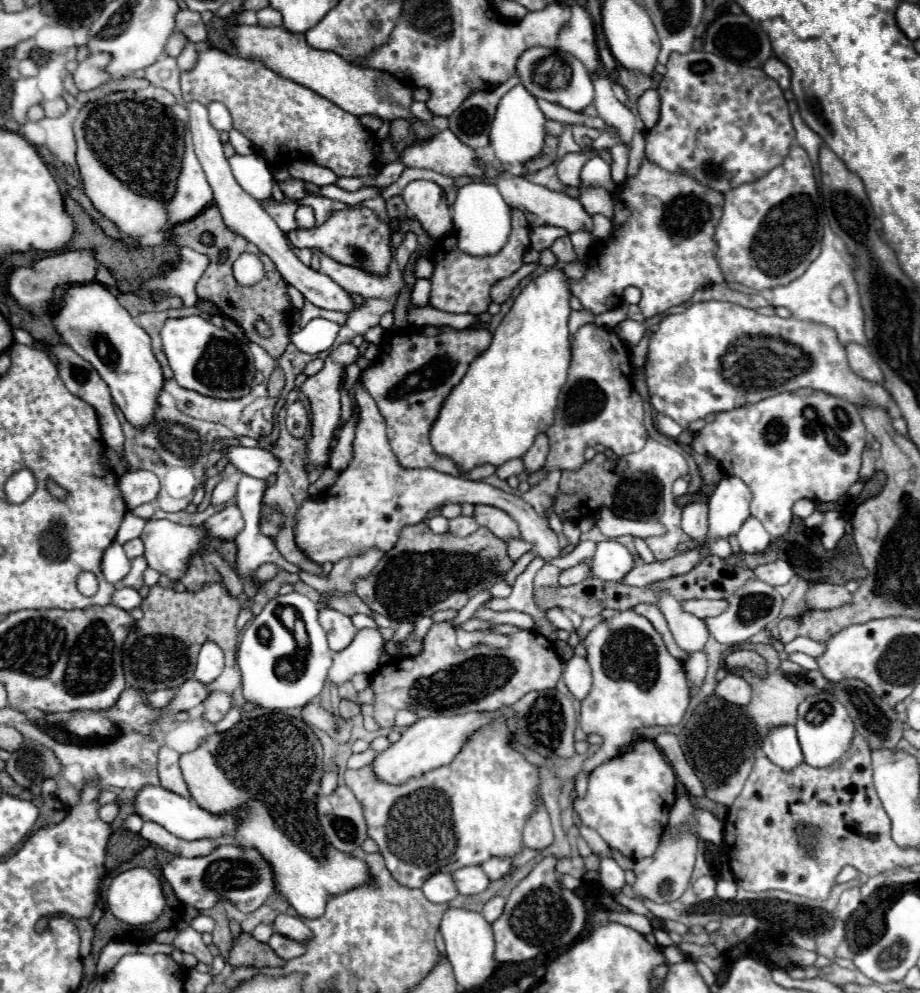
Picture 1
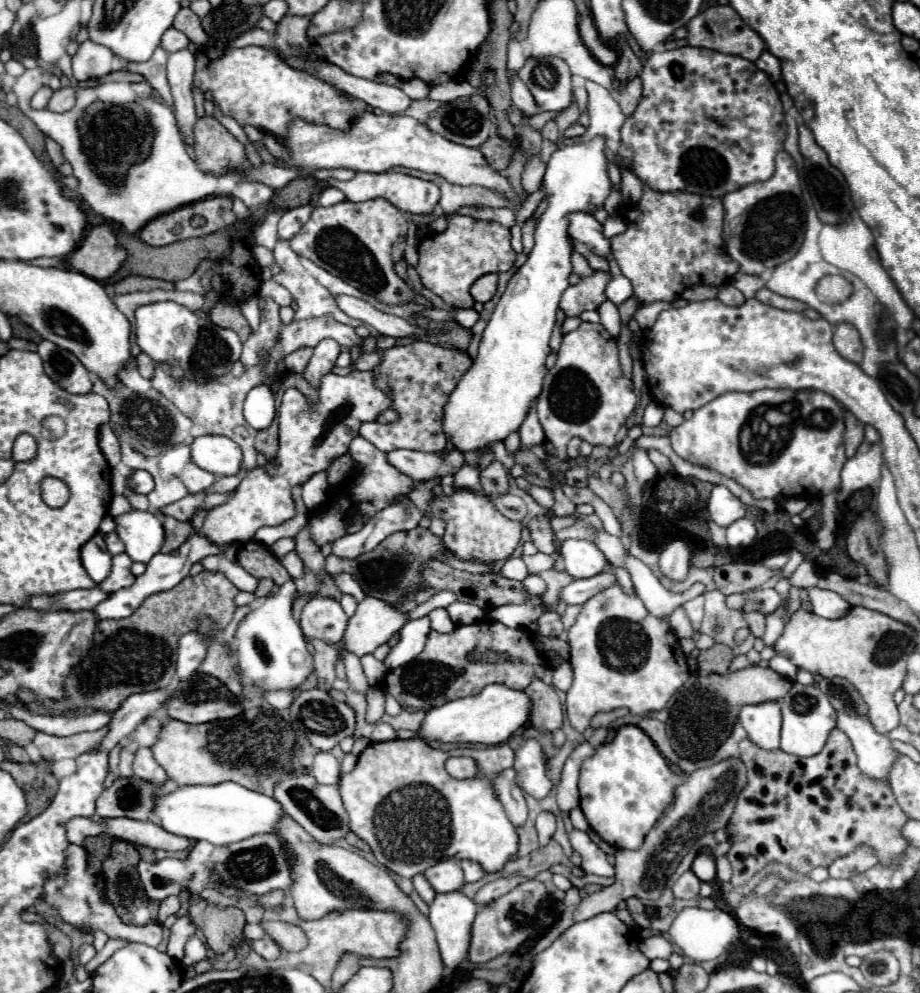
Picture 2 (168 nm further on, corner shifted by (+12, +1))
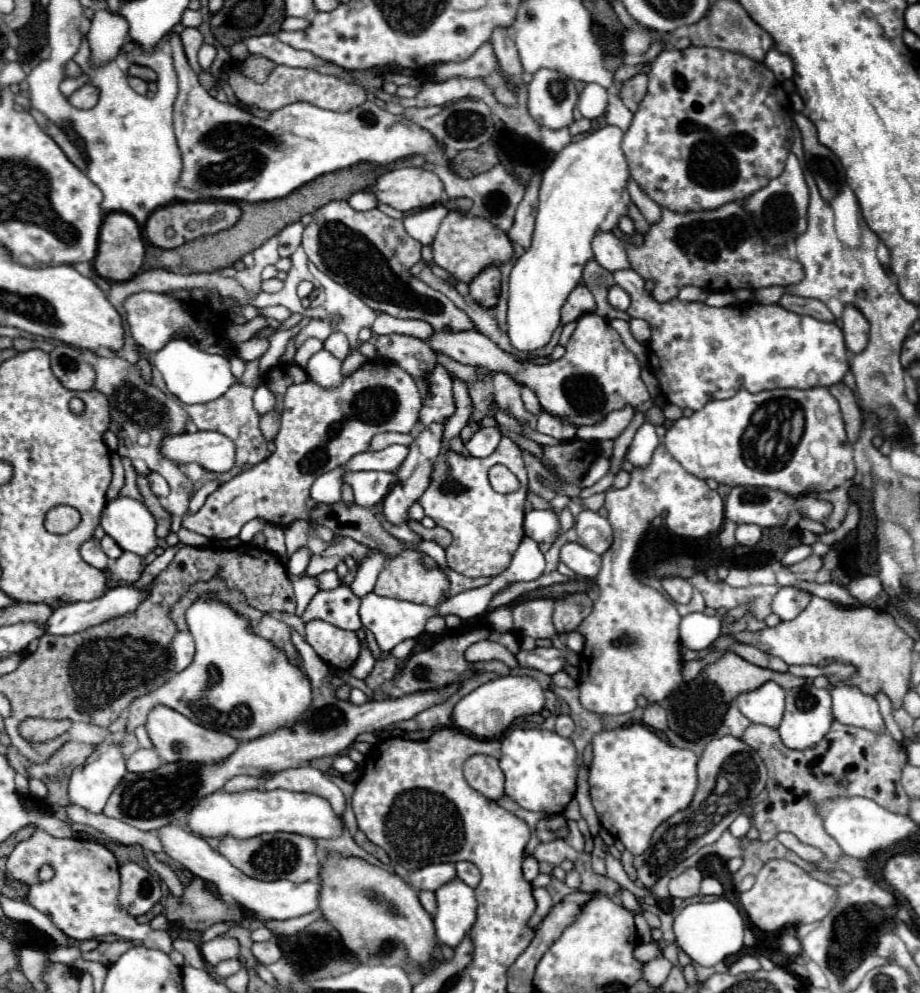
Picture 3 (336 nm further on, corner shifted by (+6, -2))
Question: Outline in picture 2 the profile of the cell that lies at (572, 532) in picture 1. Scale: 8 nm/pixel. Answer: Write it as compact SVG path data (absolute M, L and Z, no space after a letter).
M564 540L560 552L566 564L566 572L572 578L596 576L608 564L606 556L590 540Z

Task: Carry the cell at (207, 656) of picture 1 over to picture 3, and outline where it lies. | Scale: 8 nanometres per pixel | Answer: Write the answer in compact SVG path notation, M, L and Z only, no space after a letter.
M176 633L172 641L172 651L174 651L174 671L186 669L192 659L194 659L194 639L190 633Z

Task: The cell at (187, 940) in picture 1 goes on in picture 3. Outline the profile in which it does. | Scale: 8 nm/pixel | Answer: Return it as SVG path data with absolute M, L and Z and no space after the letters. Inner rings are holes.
M36 827L30 839L20 841L14 851L8 855L6 873L16 879L22 875L24 883L30 887L26 901L42 913L48 913L52 923L62 929L68 937L86 941L94 937L106 937L110 933L124 937L124 939L140 939L144 947L152 947L164 953L172 951L172 937L168 931L154 931L150 925L140 925L134 917L130 917L118 905L118 889L120 889L120 875L118 863L112 851L108 851L102 843L88 841L88 839L56 839ZM48 863L56 867L56 875L42 883L38 881L38 869Z

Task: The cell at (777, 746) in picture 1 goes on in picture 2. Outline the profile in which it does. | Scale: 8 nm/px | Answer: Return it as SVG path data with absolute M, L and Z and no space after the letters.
M764 702L756 706L744 706L738 716L740 724L748 732L748 738L768 750L780 750L780 726L782 726L782 716L780 716L780 704L778 702Z

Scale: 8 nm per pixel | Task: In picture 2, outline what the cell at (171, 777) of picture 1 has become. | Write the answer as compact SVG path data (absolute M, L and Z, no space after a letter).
M138 748L136 760L134 760L134 774L142 780L148 780L150 784L168 782L168 774L164 772L164 768L160 768L160 764L156 764L150 748Z

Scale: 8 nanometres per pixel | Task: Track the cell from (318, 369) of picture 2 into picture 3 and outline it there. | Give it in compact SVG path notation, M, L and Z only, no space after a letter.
M334 331L326 341L324 341L324 349L328 349L334 357L338 359L346 359L348 353L350 353L350 343L346 339L344 333L340 331Z

